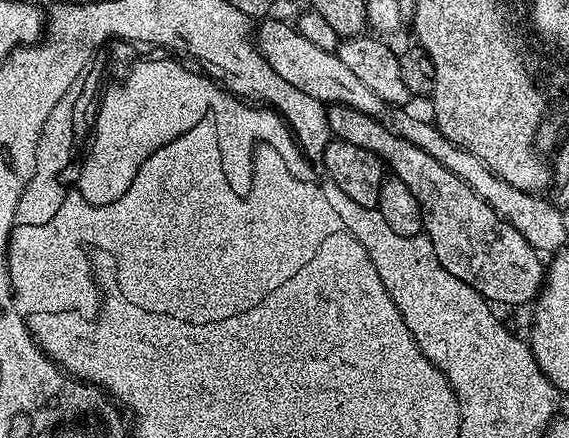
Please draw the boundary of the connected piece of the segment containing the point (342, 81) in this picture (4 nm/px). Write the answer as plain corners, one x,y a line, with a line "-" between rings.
274,16
267,17
261,23
263,25
256,30
256,45
258,50
268,60
268,64
282,80
288,80
292,88
320,100
324,104
331,106
347,106
356,108
356,112
364,112
368,116
376,119
383,117
382,113
388,110
385,102
372,92
372,88
367,88
355,76
348,67
345,66
344,60
338,58
335,52
324,52
324,48
316,48
316,44
304,40
300,32
293,25

